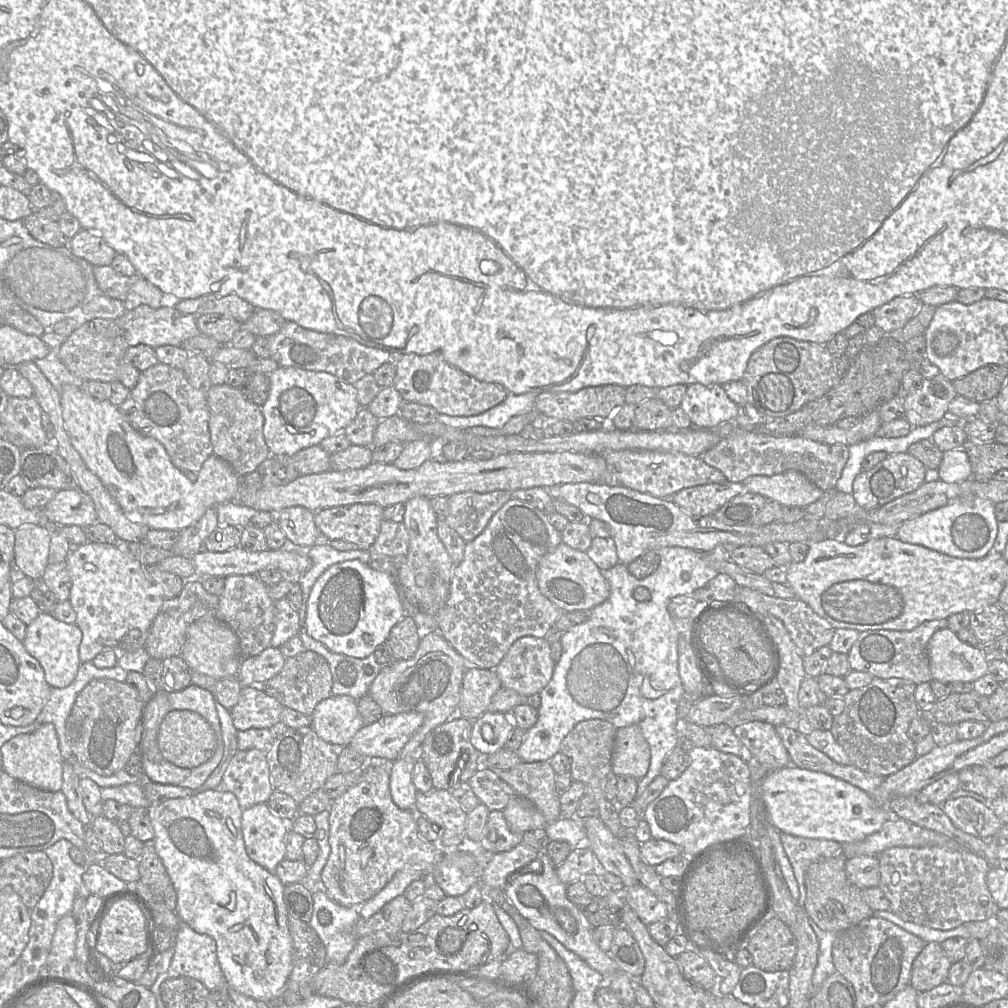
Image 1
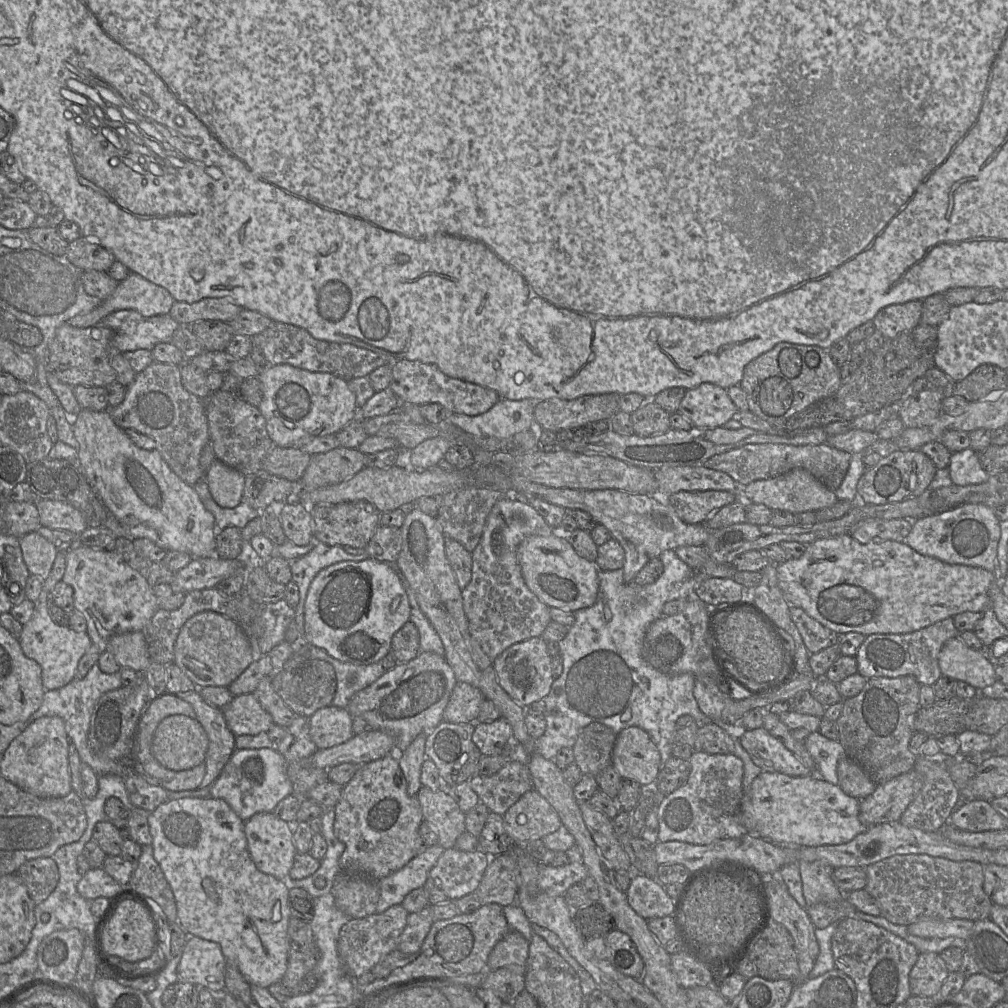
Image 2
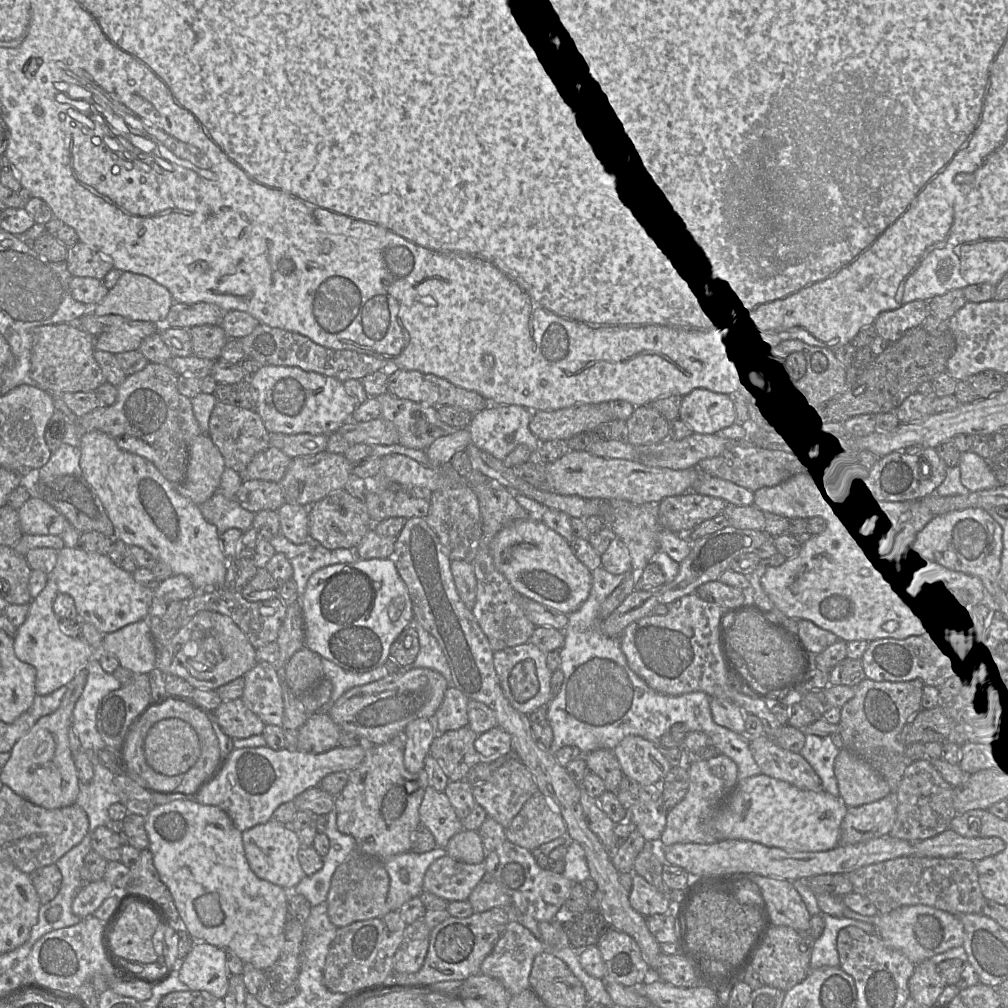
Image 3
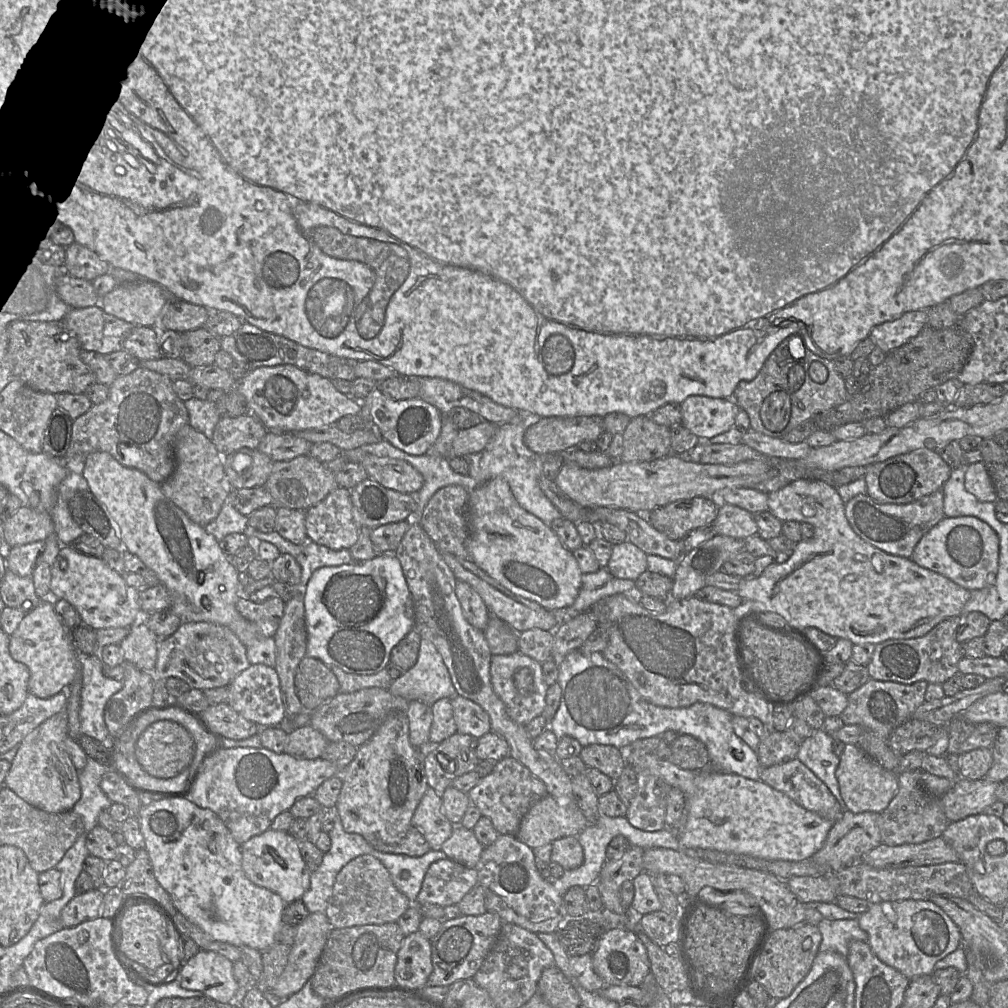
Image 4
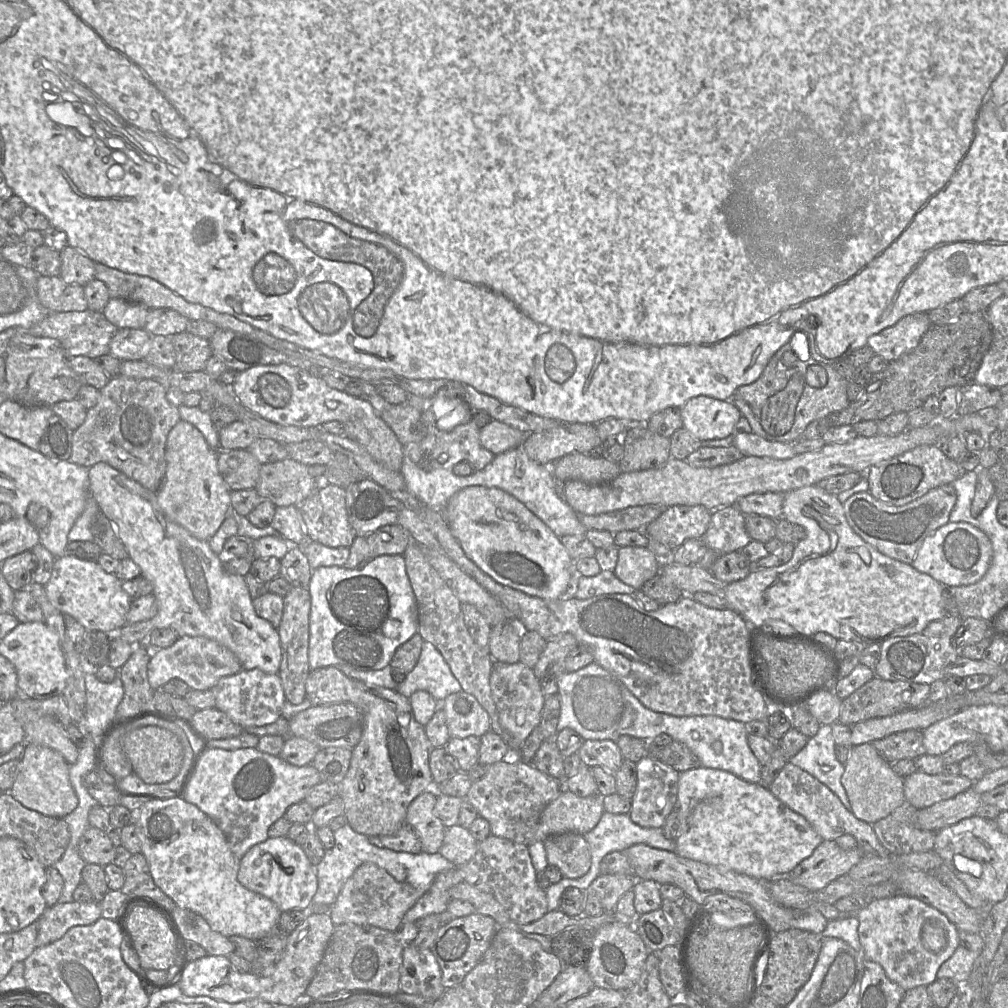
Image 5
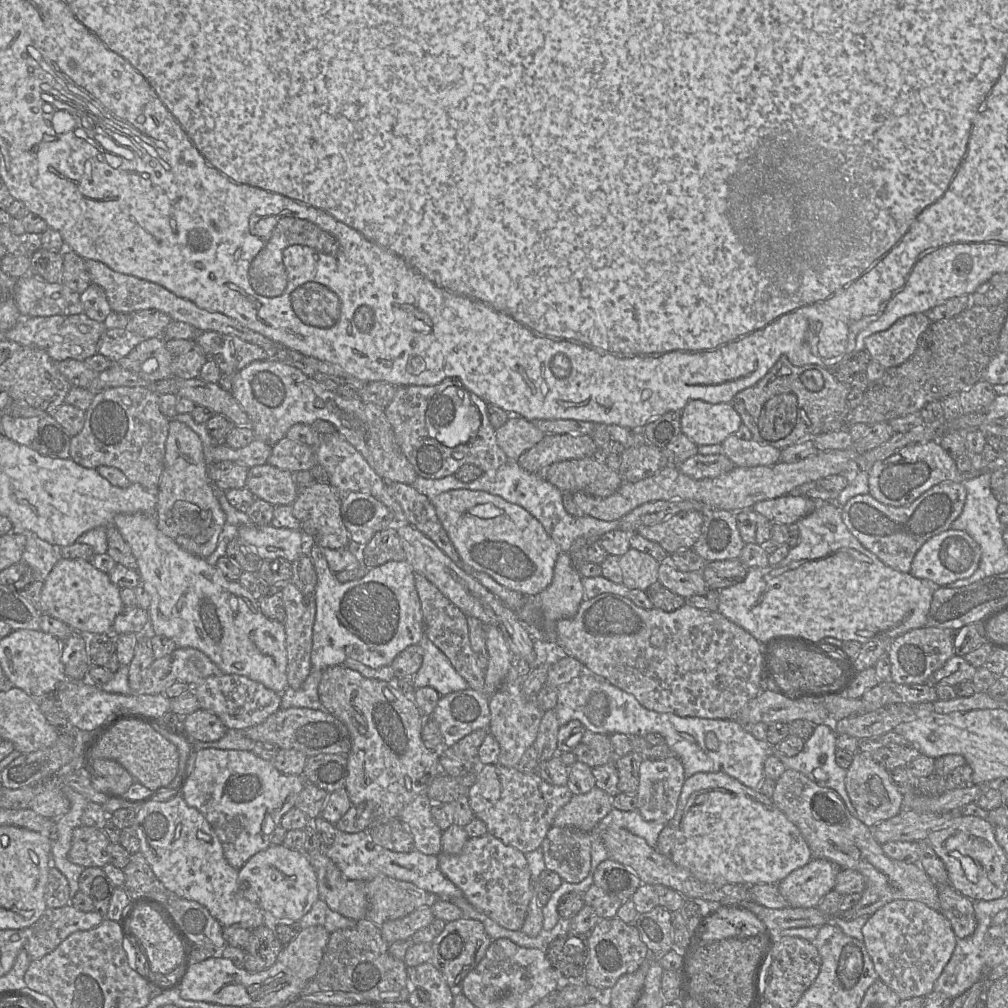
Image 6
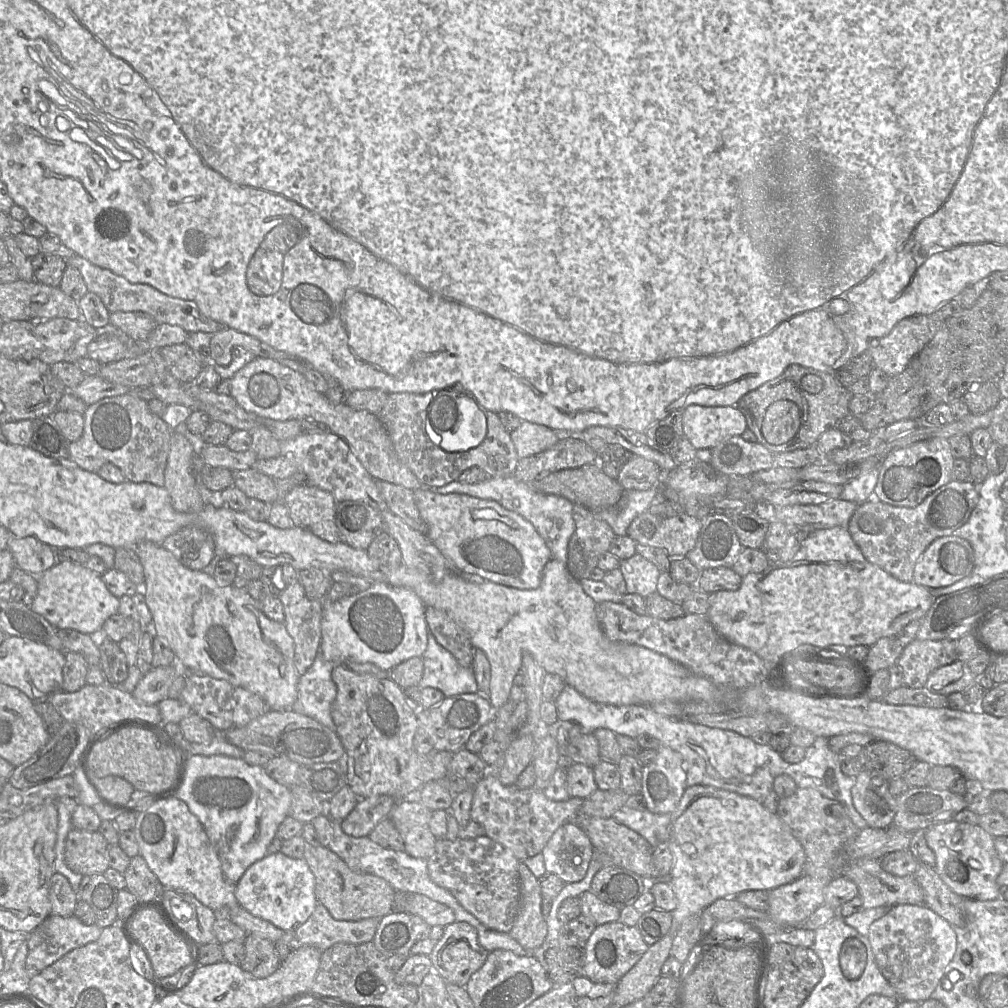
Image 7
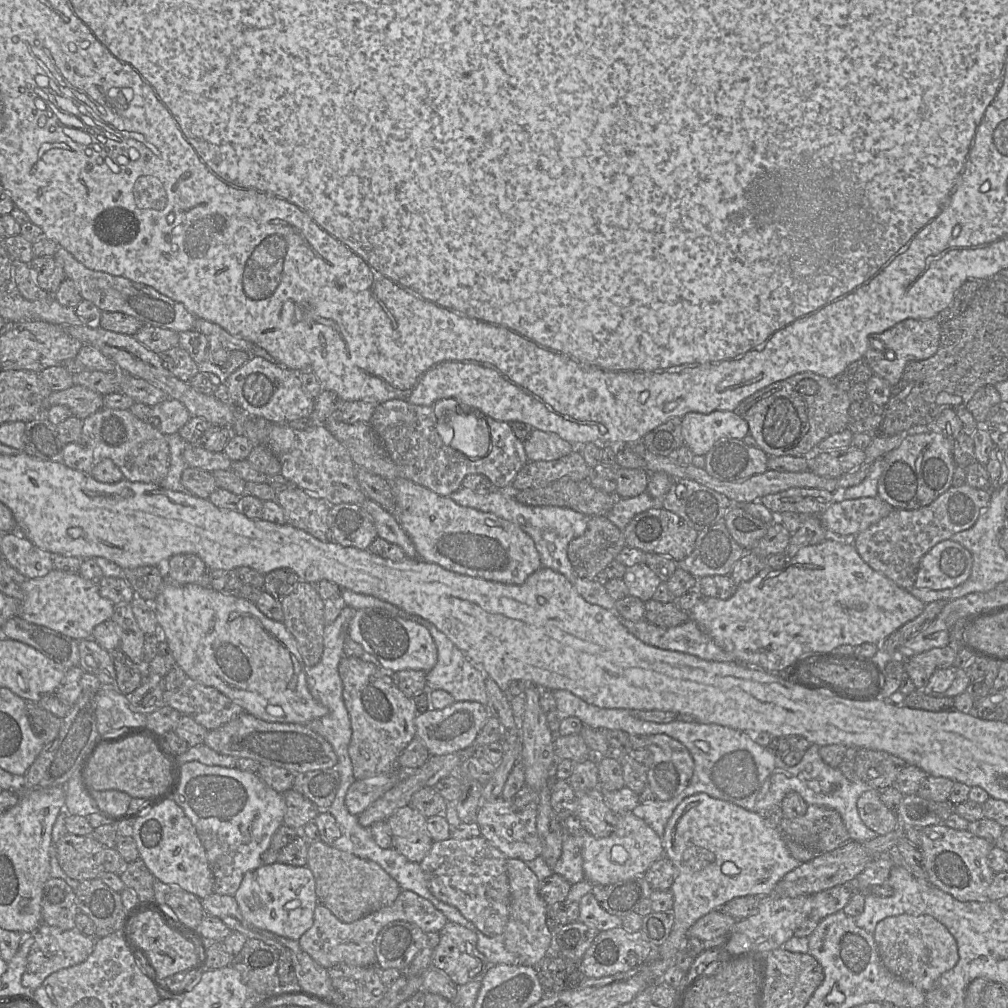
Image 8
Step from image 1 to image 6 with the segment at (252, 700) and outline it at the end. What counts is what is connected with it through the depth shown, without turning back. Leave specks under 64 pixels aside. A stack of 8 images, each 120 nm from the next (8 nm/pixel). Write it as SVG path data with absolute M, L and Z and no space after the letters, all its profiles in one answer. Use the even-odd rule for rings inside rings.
M198 709L183 717L181 722L181 735L193 741L210 742L223 737L228 728L213 713Z

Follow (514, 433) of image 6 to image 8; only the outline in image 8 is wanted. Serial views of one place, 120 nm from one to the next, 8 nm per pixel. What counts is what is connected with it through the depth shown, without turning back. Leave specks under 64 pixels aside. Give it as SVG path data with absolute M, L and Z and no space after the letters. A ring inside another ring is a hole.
M532 430L530 437L523 441L529 461L552 461L566 456L576 448L552 432Z

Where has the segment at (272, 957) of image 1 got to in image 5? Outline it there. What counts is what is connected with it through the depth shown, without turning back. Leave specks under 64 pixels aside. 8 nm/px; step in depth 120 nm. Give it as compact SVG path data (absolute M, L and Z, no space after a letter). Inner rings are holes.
M182 797L147 801L134 815L141 853L146 858L155 884L177 906L201 915L212 930L226 936L243 936L254 941L266 937L278 925L282 911L267 897L253 892L238 881L240 860L232 852L221 829L203 811Z

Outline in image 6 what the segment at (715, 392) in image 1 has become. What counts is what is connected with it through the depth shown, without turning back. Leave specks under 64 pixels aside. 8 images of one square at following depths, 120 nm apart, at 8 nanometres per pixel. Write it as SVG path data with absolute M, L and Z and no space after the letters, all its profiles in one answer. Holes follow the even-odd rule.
M692 400L681 410L681 432L697 446L721 444L741 424L741 417L731 403Z

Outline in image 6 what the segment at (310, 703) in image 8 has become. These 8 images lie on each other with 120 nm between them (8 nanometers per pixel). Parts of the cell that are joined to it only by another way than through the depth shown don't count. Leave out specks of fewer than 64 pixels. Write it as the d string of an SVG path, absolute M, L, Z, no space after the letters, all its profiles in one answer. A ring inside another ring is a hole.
M119 513L113 518L113 523L120 535L130 546L130 549L137 561L138 574L140 583L150 596L149 609L149 627L144 633L154 633L156 635L163 635L175 642L177 647L191 647L202 651L206 654L222 671L223 674L238 674L246 676L254 681L260 682L265 687L277 693L283 693L288 687L287 682L287 651L285 647L286 634L283 623L267 618L260 610L258 600L256 600L251 593L244 588L238 580L232 581L227 579L216 566L207 563L203 558L189 554L180 548L175 541L164 535L157 527L157 520L155 514L146 513Z

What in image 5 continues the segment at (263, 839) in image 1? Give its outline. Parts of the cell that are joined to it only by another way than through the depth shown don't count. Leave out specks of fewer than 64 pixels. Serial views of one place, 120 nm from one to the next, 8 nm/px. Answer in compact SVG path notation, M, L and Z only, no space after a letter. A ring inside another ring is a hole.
M287 836L269 837L252 846L240 860L238 881L247 889L273 901L280 911L309 911L318 888L315 867L301 846Z

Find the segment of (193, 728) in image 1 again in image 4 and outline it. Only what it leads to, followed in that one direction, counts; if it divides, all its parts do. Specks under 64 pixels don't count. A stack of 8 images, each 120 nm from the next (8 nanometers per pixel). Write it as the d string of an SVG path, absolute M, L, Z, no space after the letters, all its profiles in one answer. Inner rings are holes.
M162 720L149 725L139 736L135 756L141 767L151 776L169 779L180 774L191 764L195 754L195 742L189 731L181 724Z

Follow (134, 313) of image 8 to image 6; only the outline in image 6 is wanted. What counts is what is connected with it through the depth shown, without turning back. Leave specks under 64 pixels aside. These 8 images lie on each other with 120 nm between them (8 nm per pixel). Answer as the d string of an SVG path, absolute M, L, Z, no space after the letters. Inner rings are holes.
M86 259L85 261L91 282L104 290L113 314L131 314L141 310L154 309L167 314L172 321L190 324L199 333L215 331L222 334L234 335L246 342L260 346L265 351L266 349L276 349L277 346L280 346L262 334L241 325L235 319L220 312L209 312L199 308L192 301L178 297L159 284L116 272L98 260Z

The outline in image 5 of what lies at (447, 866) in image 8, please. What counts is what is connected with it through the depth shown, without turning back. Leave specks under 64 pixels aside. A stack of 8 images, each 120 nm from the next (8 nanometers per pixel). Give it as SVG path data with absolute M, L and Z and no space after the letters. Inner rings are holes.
M490 834L477 843L473 858L457 868L463 881L492 894L517 924L534 922L548 912L546 891L536 882L536 870L527 845Z

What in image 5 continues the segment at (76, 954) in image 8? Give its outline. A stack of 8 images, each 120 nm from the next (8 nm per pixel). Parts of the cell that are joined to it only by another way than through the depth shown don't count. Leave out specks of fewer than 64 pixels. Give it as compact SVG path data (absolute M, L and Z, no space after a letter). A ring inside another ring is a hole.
M99 902L56 903L45 909L38 918L36 948L48 945L62 938L74 926L86 926L95 923L101 916Z

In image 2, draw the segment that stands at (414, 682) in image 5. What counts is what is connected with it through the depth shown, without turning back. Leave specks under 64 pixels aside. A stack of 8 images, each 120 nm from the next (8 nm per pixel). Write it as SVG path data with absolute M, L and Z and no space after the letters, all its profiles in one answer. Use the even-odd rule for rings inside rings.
M404 582L410 605L410 618L419 633L420 652L434 652L444 656L442 641L427 617L421 611L413 590Z

